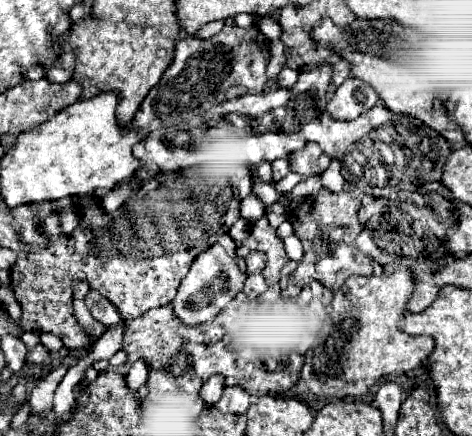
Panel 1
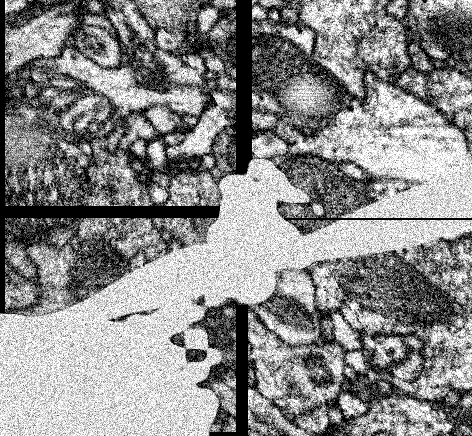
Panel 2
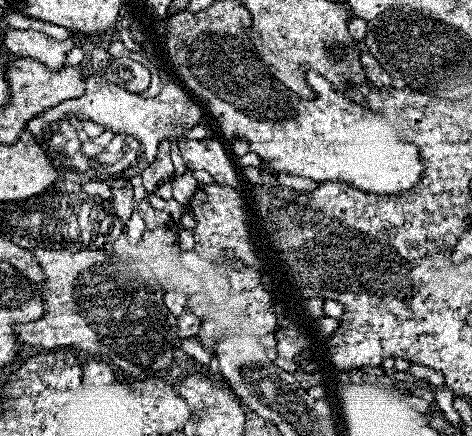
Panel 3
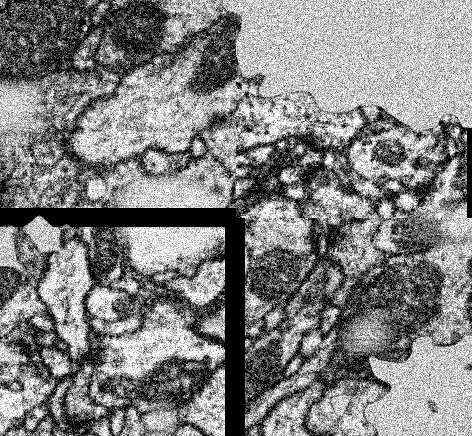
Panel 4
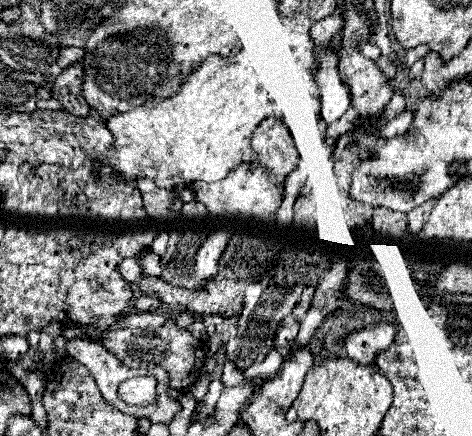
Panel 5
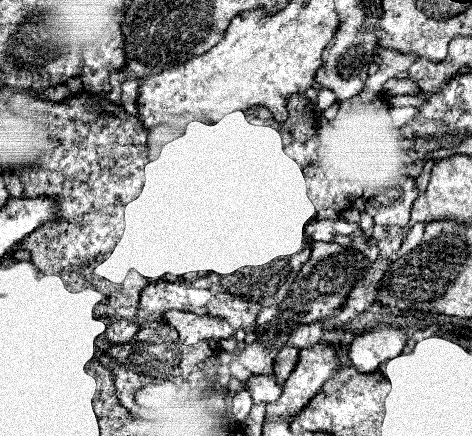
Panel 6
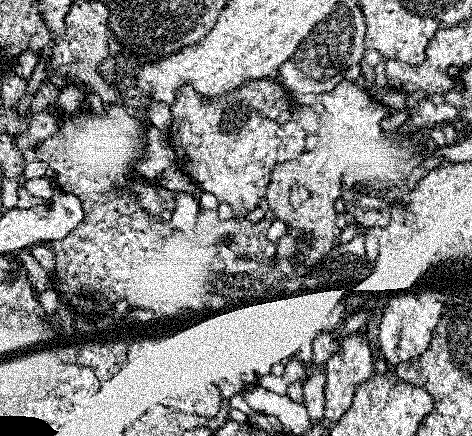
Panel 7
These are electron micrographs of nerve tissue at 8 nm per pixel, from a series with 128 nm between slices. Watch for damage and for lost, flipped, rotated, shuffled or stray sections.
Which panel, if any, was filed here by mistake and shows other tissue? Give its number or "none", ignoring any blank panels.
none

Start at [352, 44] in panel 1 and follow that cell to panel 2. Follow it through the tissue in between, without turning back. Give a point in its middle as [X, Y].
[11, 45]

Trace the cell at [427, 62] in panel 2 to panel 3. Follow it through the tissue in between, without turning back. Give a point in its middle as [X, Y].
[375, 76]

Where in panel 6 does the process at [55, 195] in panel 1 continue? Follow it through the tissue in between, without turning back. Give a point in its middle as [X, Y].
[265, 58]

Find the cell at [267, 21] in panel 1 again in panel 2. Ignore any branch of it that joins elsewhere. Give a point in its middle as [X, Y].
[206, 19]

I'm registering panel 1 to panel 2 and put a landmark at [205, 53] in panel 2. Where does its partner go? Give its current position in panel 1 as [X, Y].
[282, 57]

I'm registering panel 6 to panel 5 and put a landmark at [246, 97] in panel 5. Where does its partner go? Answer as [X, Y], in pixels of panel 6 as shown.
[262, 67]

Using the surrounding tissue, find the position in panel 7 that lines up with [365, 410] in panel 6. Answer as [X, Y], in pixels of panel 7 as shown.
[394, 425]

